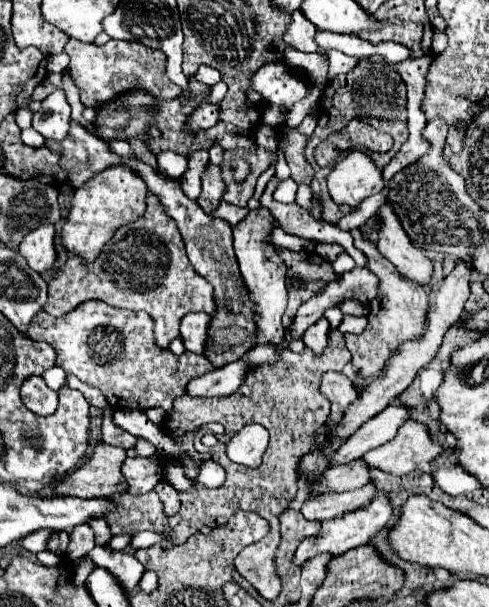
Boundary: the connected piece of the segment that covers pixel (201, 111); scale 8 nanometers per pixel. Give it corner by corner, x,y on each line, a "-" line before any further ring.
202,104
188,120
188,126
190,130
204,130
204,128
210,128
218,122
218,104

